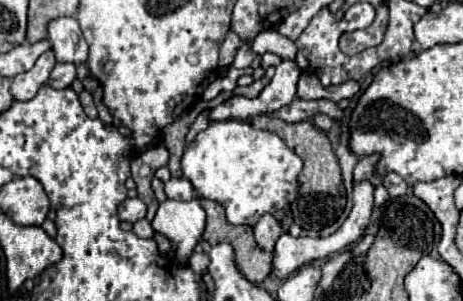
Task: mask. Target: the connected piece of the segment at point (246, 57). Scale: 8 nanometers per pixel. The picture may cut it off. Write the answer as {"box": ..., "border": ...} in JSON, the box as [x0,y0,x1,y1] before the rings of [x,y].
{"box":[233,43,255,69],"border":[[[243,43],[243,45],[241,45],[241,49],[239,49],[239,51],[237,51],[237,55],[235,55],[233,67],[237,67],[237,69],[245,69],[245,67],[249,67],[249,65],[251,65],[253,57],[255,57],[255,55],[251,53],[249,43]]]}

